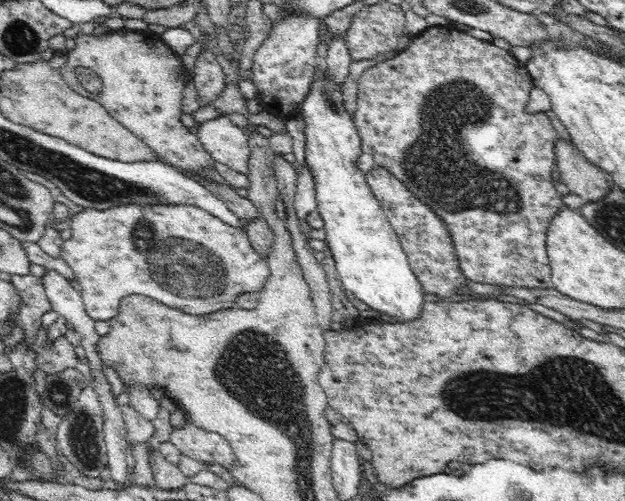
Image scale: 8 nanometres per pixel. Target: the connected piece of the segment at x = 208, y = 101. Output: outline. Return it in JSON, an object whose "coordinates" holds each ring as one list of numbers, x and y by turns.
{"coordinates":[[204,50,199,54,191,72,194,73,192,80,197,90,199,106,212,105,227,86,225,84,226,76,214,53]]}

